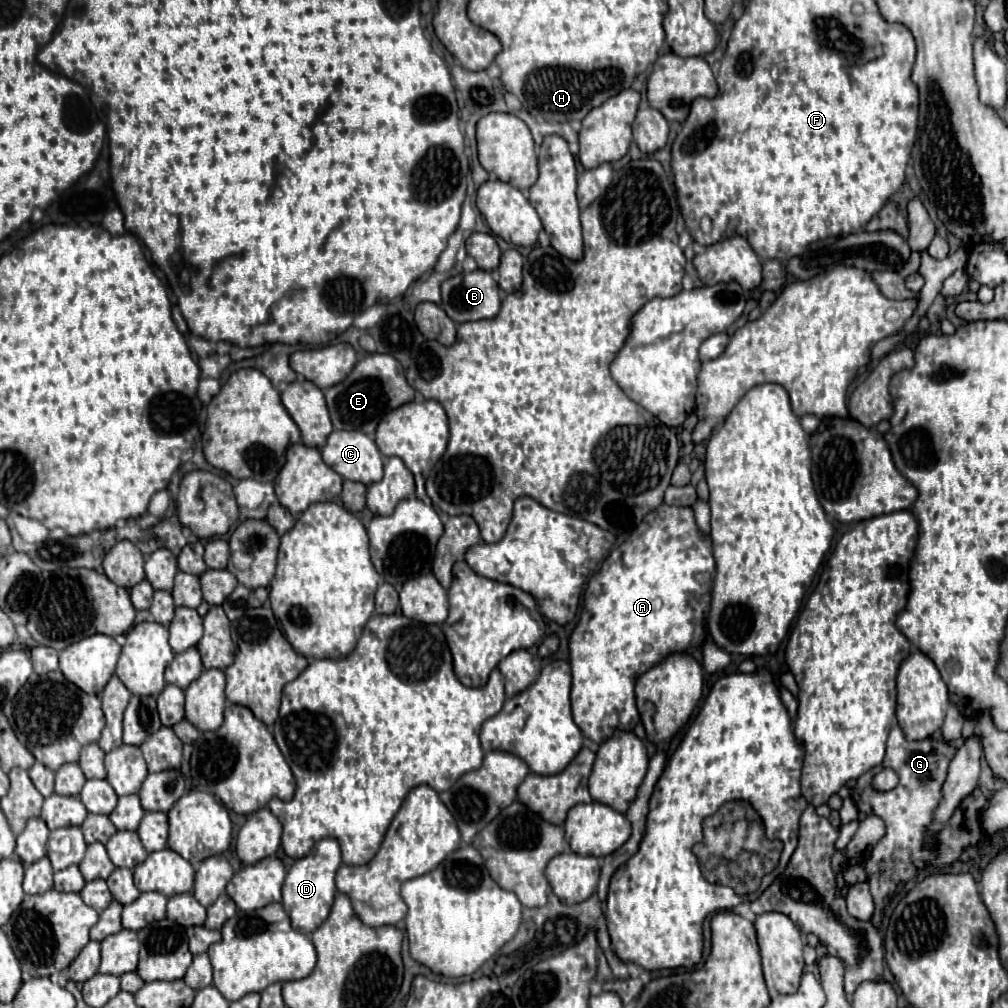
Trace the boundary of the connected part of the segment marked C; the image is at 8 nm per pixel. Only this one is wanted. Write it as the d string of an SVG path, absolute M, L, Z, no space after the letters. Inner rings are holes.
M334 430L322 448L322 458L344 480L372 484L382 478L382 454L374 440L358 430Z

